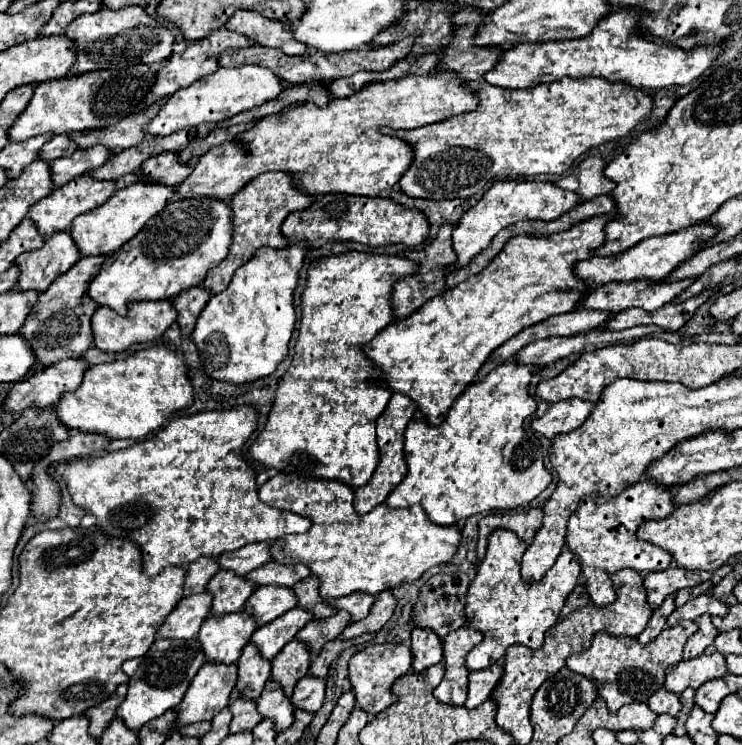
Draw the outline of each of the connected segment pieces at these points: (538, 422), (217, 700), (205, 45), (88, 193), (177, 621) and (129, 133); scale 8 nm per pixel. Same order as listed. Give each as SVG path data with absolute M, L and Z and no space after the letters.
M582 399L560 401L550 405L550 409L542 417L532 419L530 427L542 433L544 437L552 439L558 433L568 433L572 429L578 429L592 411L592 407L594 405L590 401L582 401Z
M204 663L192 679L180 705L174 707L176 721L172 729L182 725L212 721L228 705L228 695L236 685L236 665L212 665Z
M224 27L212 31L208 37L188 45L188 49L182 53L182 55L172 55L168 59L166 65L162 65L162 69L158 71L158 77L156 77L156 83L152 87L152 93L158 95L158 97L166 97L166 95L172 95L176 93L178 89L184 89L188 85L192 85L194 81L198 81L200 77L206 77L210 73L214 73L218 69L218 57L222 51L226 49L244 49L244 47L250 47L250 41L248 37L242 37L240 33L232 33Z
M80 175L80 177L72 179L72 181L68 181L66 185L54 189L48 197L40 199L36 205L32 205L30 211L28 211L28 217L36 223L38 231L44 237L50 237L50 235L54 235L58 231L66 231L72 225L74 217L104 205L112 197L114 191L116 191L116 181L100 181L100 179L94 179L92 175Z
M206 591L180 599L174 611L160 625L156 639L192 639L208 617L210 605L212 595Z
M130 115L112 127L92 129L88 133L72 133L70 137L78 143L80 149L100 143L112 151L122 151L132 145L140 145L140 141L144 141L144 137L146 137L144 125L146 123L148 123L148 119L144 115Z

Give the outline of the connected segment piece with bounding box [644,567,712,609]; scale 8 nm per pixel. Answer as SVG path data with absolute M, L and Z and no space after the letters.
M678 567L650 573L644 577L648 605L650 605L650 609L658 609L668 595L674 595L674 593L678 593L678 589L684 589L684 587L700 585L709 580L711 576L712 572L709 571L686 571L686 569L678 569Z

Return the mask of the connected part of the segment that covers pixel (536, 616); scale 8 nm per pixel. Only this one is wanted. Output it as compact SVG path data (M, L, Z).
M496 529L488 537L486 557L468 587L466 625L478 629L484 635L482 643L476 645L466 657L466 667L470 671L480 671L496 663L500 657L504 657L510 645L526 645L534 651L540 649L544 633L558 621L558 613L578 581L580 565L576 557L568 549L564 549L552 569L546 571L544 579L524 583L520 577L520 559L524 551L526 543L512 535L512 531L508 529Z

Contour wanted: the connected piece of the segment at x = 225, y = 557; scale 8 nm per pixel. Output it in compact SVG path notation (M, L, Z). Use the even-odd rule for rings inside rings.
M252 543L252 545L244 545L232 553L222 553L220 557L216 557L220 569L226 571L234 571L236 575L244 577L250 571L262 567L264 563L268 563L272 557L268 553L268 543Z

